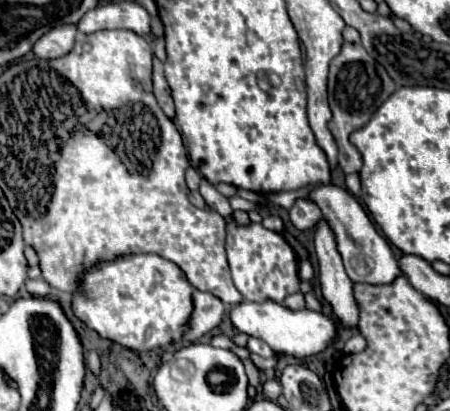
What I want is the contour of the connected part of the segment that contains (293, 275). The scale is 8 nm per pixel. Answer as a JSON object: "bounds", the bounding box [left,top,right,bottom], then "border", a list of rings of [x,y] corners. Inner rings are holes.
{"bounds":[200,178,298,302],"border":[[[206,178],[200,182],[200,194],[206,200],[206,204],[212,210],[222,214],[228,220],[228,236],[226,236],[226,254],[232,270],[234,286],[242,292],[242,296],[250,302],[262,302],[264,298],[272,298],[276,302],[284,302],[286,296],[298,292],[298,258],[296,252],[290,248],[290,244],[278,234],[262,224],[250,224],[250,226],[236,226],[230,218],[232,208],[228,204],[228,198],[222,196],[214,184],[210,184]]]}

